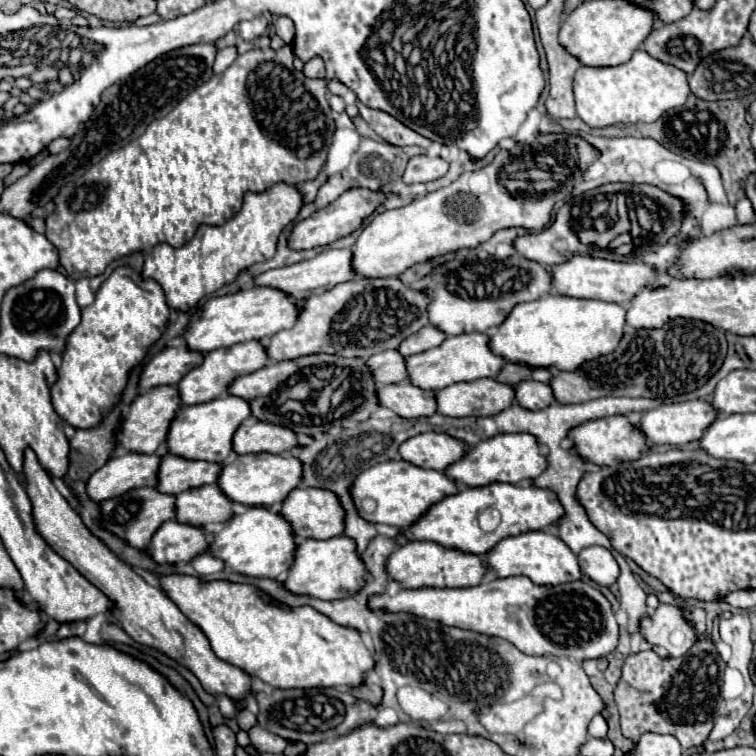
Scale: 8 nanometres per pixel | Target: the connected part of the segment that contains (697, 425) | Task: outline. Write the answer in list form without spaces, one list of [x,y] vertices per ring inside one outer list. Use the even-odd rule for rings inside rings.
[[[696,399],[644,411],[640,421],[634,425],[652,445],[684,445],[698,441],[698,435],[706,431],[706,423],[716,417],[718,415],[706,407],[704,399]]]

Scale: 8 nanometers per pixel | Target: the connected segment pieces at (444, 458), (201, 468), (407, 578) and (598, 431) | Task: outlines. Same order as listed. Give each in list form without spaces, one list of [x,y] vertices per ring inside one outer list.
[[[422,433],[422,435],[414,435],[410,439],[406,439],[404,443],[400,443],[398,447],[398,455],[400,459],[422,467],[422,469],[436,469],[442,471],[442,467],[446,467],[446,463],[454,463],[454,459],[458,459],[458,455],[462,455],[462,451],[466,451],[466,445],[450,435],[442,435],[442,433]]]
[[[158,449],[156,455],[160,459],[156,489],[166,495],[178,495],[192,487],[210,485],[214,483],[214,475],[218,475],[218,467],[222,467],[218,463],[182,459],[168,451],[162,453],[162,449]]]
[[[404,543],[386,559],[386,573],[390,579],[400,583],[404,589],[422,589],[422,587],[474,587],[480,583],[486,567],[478,555],[462,553],[456,549],[446,549],[438,543]]]
[[[622,415],[580,423],[568,431],[568,439],[574,443],[574,451],[584,461],[596,463],[596,465],[614,465],[620,461],[634,461],[634,459],[642,457],[644,449],[648,447],[646,439],[642,439],[642,435],[634,435],[634,431],[630,431],[630,421]]]

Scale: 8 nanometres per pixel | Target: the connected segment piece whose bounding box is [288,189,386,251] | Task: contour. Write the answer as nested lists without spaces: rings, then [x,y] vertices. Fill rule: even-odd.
[[[350,189],[346,193],[342,193],[336,201],[332,201],[330,205],[314,211],[308,219],[302,219],[294,225],[290,237],[288,237],[288,247],[290,249],[312,249],[318,245],[328,245],[352,231],[356,231],[362,221],[386,199],[386,195],[382,195],[380,191],[370,191],[370,189]]]

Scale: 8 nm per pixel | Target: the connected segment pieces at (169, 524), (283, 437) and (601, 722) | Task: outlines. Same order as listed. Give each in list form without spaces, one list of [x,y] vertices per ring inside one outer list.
[[[174,519],[162,523],[152,535],[148,553],[156,563],[190,561],[206,549],[206,535],[200,527],[186,527]]]
[[[244,419],[232,437],[232,449],[238,455],[246,453],[272,453],[282,455],[298,445],[296,435],[286,427],[274,427],[272,423]]]
[[[600,713],[594,715],[594,719],[592,719],[590,725],[588,725],[588,735],[590,735],[590,737],[606,737],[606,733],[608,733],[606,719],[604,719]]]

